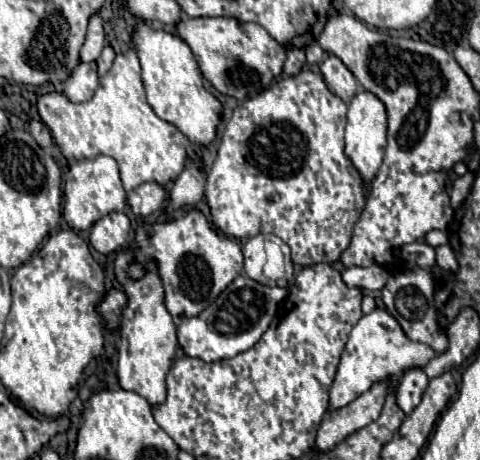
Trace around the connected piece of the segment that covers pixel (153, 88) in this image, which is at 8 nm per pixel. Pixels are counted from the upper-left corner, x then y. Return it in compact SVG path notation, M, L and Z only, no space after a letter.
M147 24L135 28L133 42L141 60L141 78L149 106L161 120L173 124L181 134L185 134L185 138L199 146L209 146L217 138L223 104L205 90L203 76L191 48L179 36L165 30L153 30Z

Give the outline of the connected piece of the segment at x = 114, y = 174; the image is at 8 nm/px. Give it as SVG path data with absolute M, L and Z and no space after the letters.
M97 156L93 160L75 160L67 172L63 196L65 196L63 216L73 230L89 230L95 224L95 220L107 216L109 212L125 210L127 206L127 192L119 178L119 166L111 156Z

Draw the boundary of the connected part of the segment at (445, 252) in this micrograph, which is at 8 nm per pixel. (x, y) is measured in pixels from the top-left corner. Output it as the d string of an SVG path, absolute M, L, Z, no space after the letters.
M437 246L437 266L445 272L457 272L459 270L459 262L455 258L455 252L451 246Z

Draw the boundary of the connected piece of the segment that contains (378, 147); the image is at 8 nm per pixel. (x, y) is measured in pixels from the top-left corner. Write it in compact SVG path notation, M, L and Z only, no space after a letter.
M357 92L355 98L349 104L349 112L347 112L347 128L345 128L345 156L353 162L355 170L359 172L361 180L365 186L371 184L371 180L375 178L381 162L383 162L383 154L385 154L385 134L387 134L387 114L385 114L385 106L377 96L371 96L371 92Z

